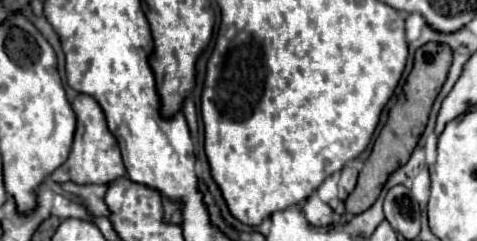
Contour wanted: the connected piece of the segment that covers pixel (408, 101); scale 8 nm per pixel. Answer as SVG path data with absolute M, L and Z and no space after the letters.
M428 42L428 44L424 44L422 48L416 50L416 54L414 54L414 68L412 68L412 72L406 78L404 92L402 92L402 96L398 100L398 106L394 106L390 110L388 122L384 124L380 136L376 138L370 158L364 162L364 168L360 172L358 184L356 184L354 192L346 200L346 210L348 212L360 214L360 212L368 210L376 202L376 198L380 196L382 186L386 184L388 176L410 160L410 154L416 148L416 144L418 144L418 140L420 140L420 136L422 136L422 132L426 128L432 104L434 104L442 84L446 82L446 74L448 74L450 64L452 64L452 50L446 44Z

